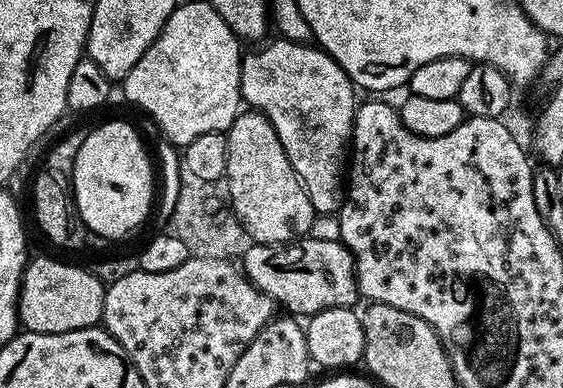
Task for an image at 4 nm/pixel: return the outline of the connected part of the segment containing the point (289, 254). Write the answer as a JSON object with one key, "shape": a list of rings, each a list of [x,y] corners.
{"shape":[[[298,238],[290,244],[253,242],[240,257],[239,264],[245,277],[263,290],[263,294],[270,296],[274,305],[286,304],[290,313],[301,318],[314,316],[328,308],[353,308],[359,300],[353,255],[340,240]]]}

